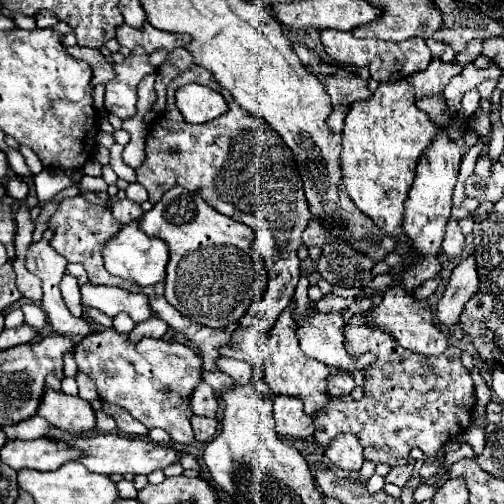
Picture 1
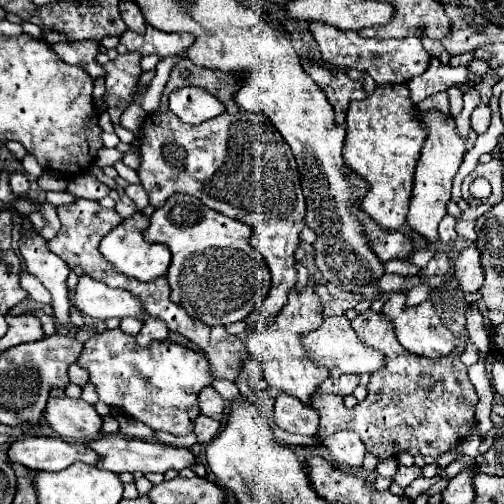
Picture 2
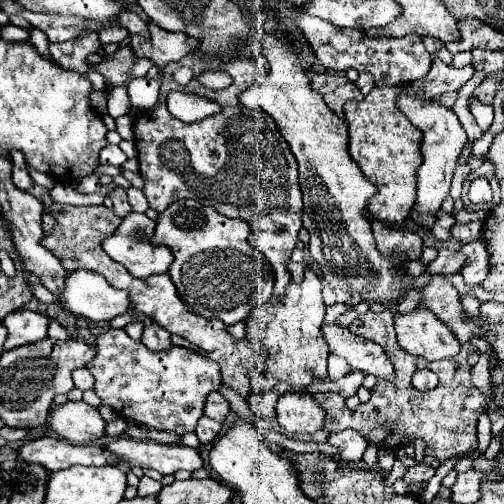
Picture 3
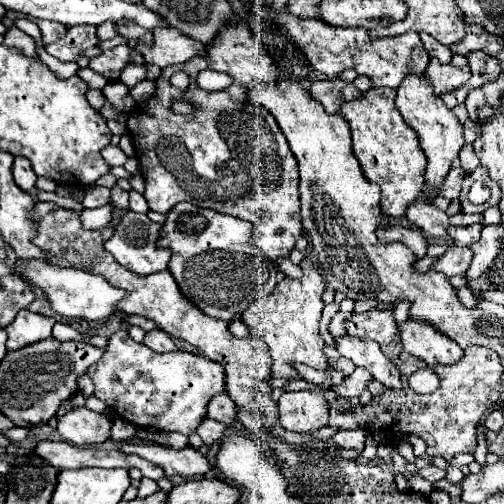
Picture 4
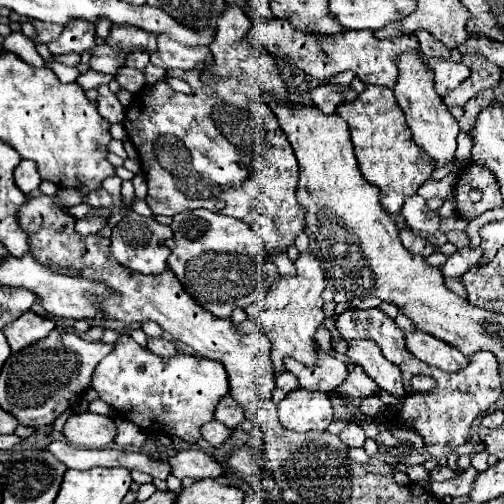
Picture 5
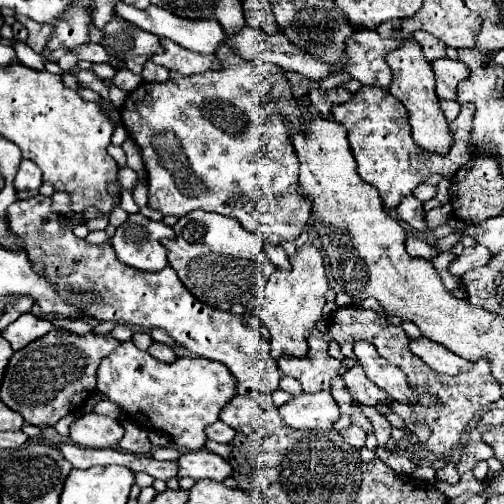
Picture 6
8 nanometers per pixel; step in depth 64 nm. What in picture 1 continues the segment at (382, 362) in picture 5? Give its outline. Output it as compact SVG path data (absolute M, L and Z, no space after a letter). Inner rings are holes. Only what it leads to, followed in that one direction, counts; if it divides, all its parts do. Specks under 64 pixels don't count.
M302 270L302 276L300 276L300 282L296 286L296 292L294 292L294 304L296 304L296 320L300 320L300 328L298 328L298 340L302 344L302 350L308 358L314 358L322 364L326 364L328 368L336 368L336 370L346 370L346 372L354 372L354 370L366 370L368 366L374 364L376 360L376 354L372 352L366 352L366 354L360 354L360 356L352 356L346 348L344 348L344 318L342 314L318 314L314 308L312 308L312 302L308 300L308 276L306 276L306 270Z

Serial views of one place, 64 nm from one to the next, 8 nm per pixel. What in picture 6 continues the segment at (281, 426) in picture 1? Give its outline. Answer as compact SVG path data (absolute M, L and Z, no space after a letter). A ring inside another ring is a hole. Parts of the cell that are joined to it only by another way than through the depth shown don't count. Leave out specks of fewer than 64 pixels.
M304 392L280 406L280 416L296 430L332 430L340 418L340 408L330 392Z

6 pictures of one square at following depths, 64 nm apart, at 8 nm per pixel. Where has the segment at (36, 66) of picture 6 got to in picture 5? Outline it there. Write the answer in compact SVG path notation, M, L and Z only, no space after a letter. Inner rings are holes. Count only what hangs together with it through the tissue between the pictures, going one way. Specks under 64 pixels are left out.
M12 32L10 36L6 36L4 40L4 48L8 52L14 52L16 56L20 56L22 60L26 60L32 66L44 66L44 60L40 58L40 54L36 52L32 40L20 32Z

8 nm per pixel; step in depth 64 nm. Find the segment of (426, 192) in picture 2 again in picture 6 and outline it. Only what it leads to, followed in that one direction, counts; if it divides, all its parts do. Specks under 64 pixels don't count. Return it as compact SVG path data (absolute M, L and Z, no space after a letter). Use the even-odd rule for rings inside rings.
M408 38L402 48L392 50L388 56L388 64L392 70L392 84L388 86L388 92L404 104L404 108L410 114L410 126L412 126L412 138L418 146L430 152L446 154L452 146L452 136L448 128L448 120L442 114L442 108L438 104L438 96L434 92L434 72L430 68L430 62L424 60L424 52L420 44L414 38Z

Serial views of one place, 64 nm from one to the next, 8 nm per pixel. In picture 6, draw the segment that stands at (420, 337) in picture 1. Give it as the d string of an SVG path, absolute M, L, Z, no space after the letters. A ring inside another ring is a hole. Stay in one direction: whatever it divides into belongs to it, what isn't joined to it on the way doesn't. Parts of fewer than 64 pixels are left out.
M428 338L412 340L410 342L410 352L416 354L418 358L422 358L438 374L456 376L456 374L468 372L472 368L472 362L462 360L460 356L456 356L454 352L450 352L442 344L436 344L436 342L428 340Z

